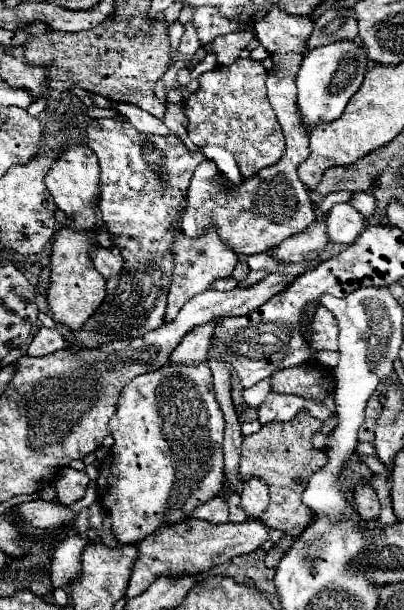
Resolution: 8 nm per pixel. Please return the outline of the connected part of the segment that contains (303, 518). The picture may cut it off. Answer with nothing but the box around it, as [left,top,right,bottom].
[242,412,326,538]

